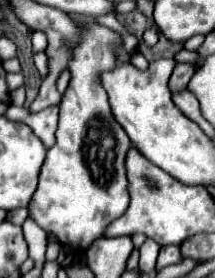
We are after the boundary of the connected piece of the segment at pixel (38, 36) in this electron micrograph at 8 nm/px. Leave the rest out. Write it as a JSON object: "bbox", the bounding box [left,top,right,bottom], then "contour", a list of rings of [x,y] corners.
{"bbox":[31,31,48,54],"contour":[[[34,31],[31,35],[33,54],[44,52],[47,48],[48,41],[45,33]]]}

